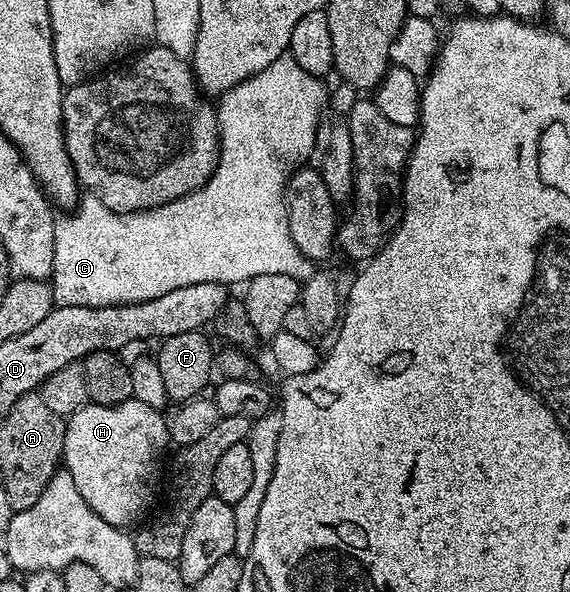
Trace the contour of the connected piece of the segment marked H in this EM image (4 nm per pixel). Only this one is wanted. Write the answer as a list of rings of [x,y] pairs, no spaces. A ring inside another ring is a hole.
[[[131,397],[114,406],[90,404],[68,415],[64,469],[75,480],[79,496],[107,524],[129,528],[132,522],[140,523],[146,517],[157,485],[163,482],[165,449],[171,446],[169,423],[163,414],[160,409]]]

